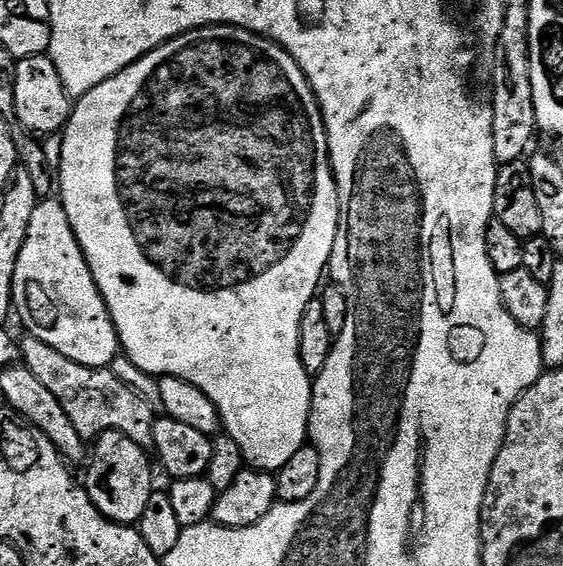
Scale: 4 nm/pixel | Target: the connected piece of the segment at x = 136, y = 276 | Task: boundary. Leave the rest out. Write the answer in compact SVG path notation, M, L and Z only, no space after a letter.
M234 25L192 29L152 49L134 65L119 71L119 75L87 91L72 106L69 124L63 130L64 137L61 165L59 161L59 200L67 211L67 219L97 289L109 308L124 356L129 357L135 367L158 379L178 377L199 387L199 391L215 403L224 432L241 448L242 458L252 468L262 471L281 469L295 451L306 445L309 437L313 381L299 359L299 323L307 303L318 296L321 276L326 276L341 210L337 180L333 178L333 167L329 163L325 121L309 80L287 50L256 33L236 29Z

